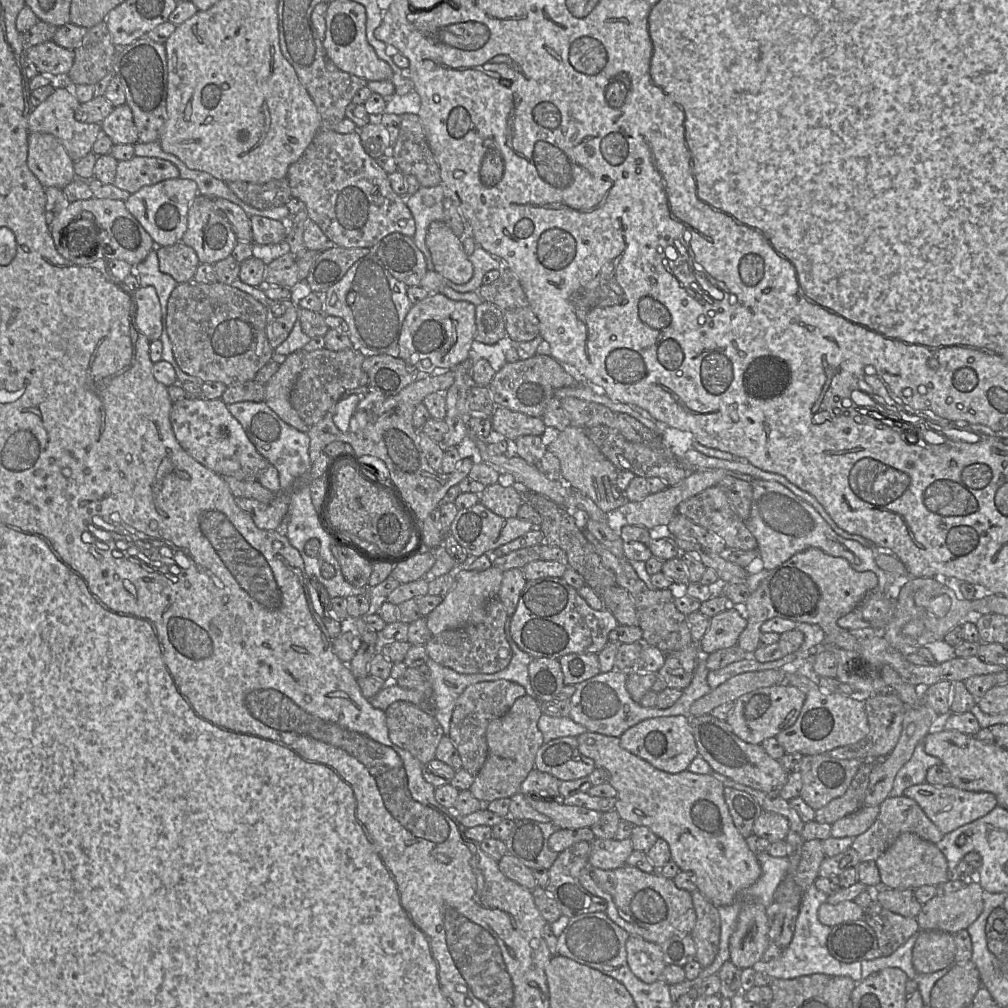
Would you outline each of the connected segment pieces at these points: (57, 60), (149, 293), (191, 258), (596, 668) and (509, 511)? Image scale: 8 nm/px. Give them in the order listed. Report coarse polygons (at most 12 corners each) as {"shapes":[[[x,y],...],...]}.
{"shapes":[[[52,40],[26,47],[40,74],[66,77],[74,51]],[[153,286],[133,293],[134,324],[149,341],[163,333]],[[182,242],[155,247],[159,269],[178,283],[193,279],[200,264]],[[567,654],[558,661],[568,684],[601,673],[597,654]],[[486,486],[480,504],[504,518],[516,517],[522,496],[514,487]]]}

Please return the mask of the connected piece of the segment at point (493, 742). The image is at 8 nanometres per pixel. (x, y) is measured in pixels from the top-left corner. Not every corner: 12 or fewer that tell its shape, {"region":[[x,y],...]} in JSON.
{"region":[[524,695],[486,730],[469,789],[487,804],[519,793],[545,743]]}

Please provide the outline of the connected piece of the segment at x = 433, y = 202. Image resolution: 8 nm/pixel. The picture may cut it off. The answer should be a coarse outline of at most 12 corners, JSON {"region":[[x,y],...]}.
{"region":[[421,186],[404,198],[416,224],[412,238],[431,268],[425,237],[432,222],[445,222],[446,190]]}

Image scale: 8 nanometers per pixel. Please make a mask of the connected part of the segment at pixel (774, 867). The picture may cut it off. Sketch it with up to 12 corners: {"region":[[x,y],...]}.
{"region":[[756,855],[762,874],[743,891],[767,909],[788,872],[788,857]]}

